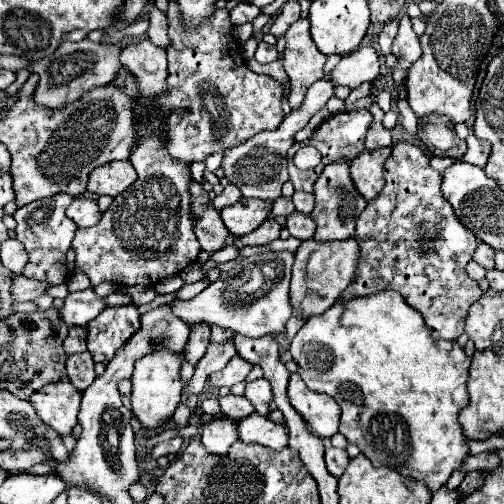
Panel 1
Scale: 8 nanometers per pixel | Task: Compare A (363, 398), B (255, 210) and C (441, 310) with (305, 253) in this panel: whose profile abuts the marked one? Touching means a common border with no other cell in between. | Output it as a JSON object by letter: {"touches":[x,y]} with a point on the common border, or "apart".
{"A":{"touches":[322,312]},"B":"apart","C":{"touches":[356,266]}}

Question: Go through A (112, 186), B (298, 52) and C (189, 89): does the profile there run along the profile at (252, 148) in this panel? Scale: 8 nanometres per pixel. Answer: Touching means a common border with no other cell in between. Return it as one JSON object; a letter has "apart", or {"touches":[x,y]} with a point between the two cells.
{"A":"apart","B":{"touches":[307,91]},"C":{"touches":[256,133]}}

